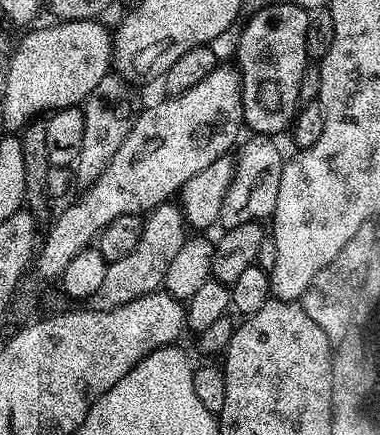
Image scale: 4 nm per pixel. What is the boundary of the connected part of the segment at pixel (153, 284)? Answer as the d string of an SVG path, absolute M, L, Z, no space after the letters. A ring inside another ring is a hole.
M165 203L144 217L142 239L138 239L138 247L125 255L123 259L109 261L106 279L102 279L102 287L90 299L90 307L94 311L110 311L114 307L122 307L122 303L134 303L134 299L142 299L142 295L155 293L164 284L166 267L170 267L170 259L178 255L178 247L186 240L186 222L183 214L175 204Z

